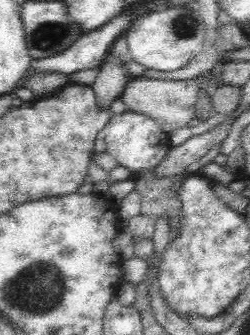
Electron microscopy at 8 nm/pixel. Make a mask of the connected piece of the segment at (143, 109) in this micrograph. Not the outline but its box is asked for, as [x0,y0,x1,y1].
[120,76,204,132]

